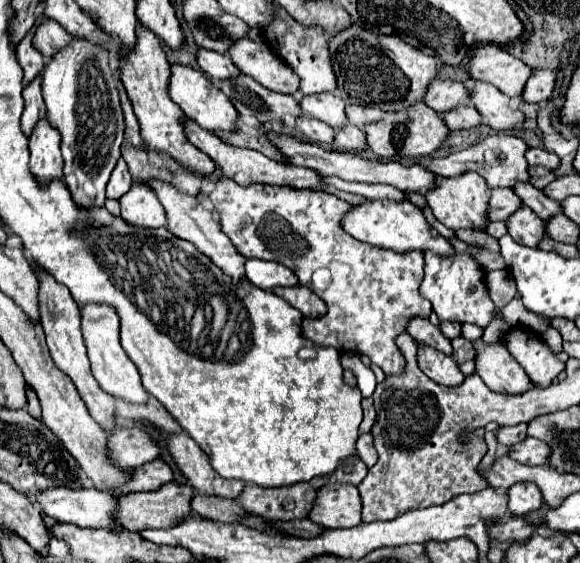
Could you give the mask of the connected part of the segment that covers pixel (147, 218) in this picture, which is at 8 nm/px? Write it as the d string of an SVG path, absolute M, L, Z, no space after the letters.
M131 187L121 203L121 217L127 225L133 227L145 227L145 229L157 229L165 225L163 219L163 207L159 207L159 199L147 191L147 187Z

